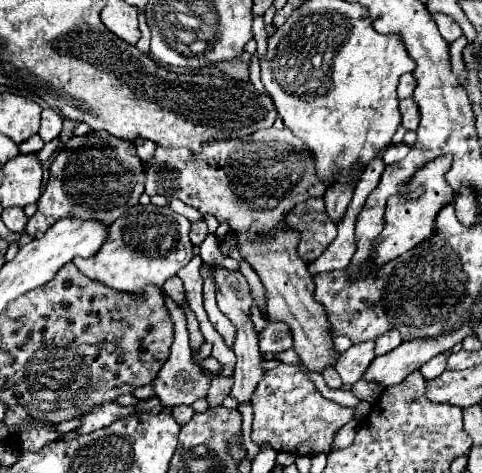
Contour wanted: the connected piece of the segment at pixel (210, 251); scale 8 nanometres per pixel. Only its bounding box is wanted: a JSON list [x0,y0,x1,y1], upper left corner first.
[199,234,239,270]

